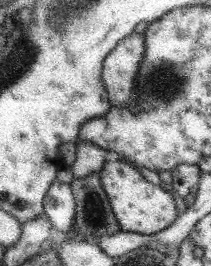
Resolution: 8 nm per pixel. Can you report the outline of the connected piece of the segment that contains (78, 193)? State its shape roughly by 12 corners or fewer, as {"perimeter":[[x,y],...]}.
{"perimeter":[[99,173],[73,179],[66,236],[92,242],[121,229]]}

